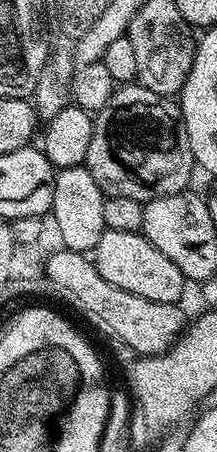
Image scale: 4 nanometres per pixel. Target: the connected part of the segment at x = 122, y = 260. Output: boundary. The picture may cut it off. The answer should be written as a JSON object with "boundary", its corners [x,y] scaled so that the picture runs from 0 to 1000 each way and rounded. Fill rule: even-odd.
{"boundary":[[[475,511],[424,571],[479,622],[516,622],[516,631],[553,631],[553,639],[590,639],[590,648],[627,648],[627,657],[682,657],[682,666],[820,670],[866,635],[829,595],[811,595],[811,586],[793,586],[793,577],[774,577],[774,569],[756,569],[756,560],[737,560],[737,551],[719,551],[668,520],[627,511]]]}

